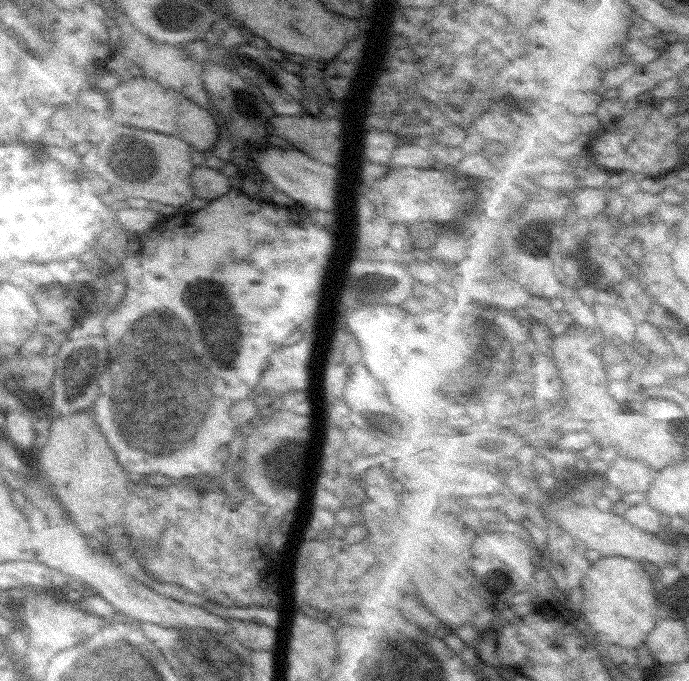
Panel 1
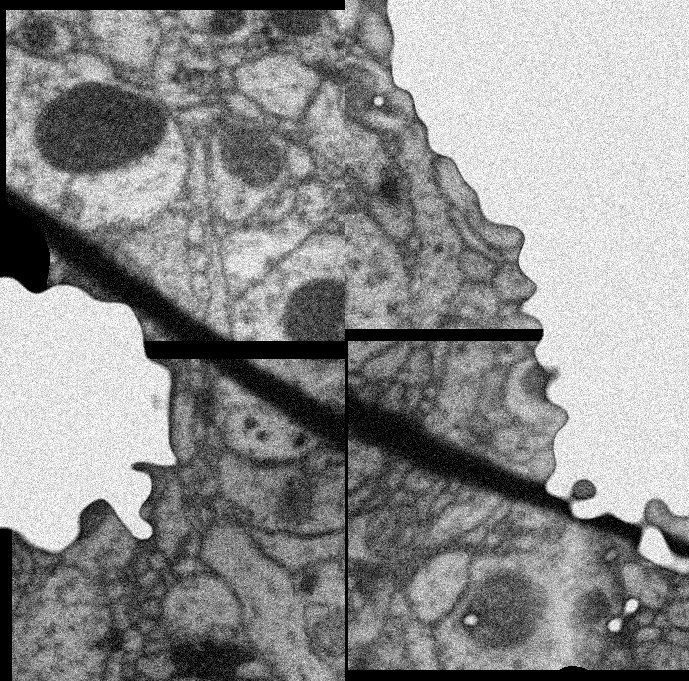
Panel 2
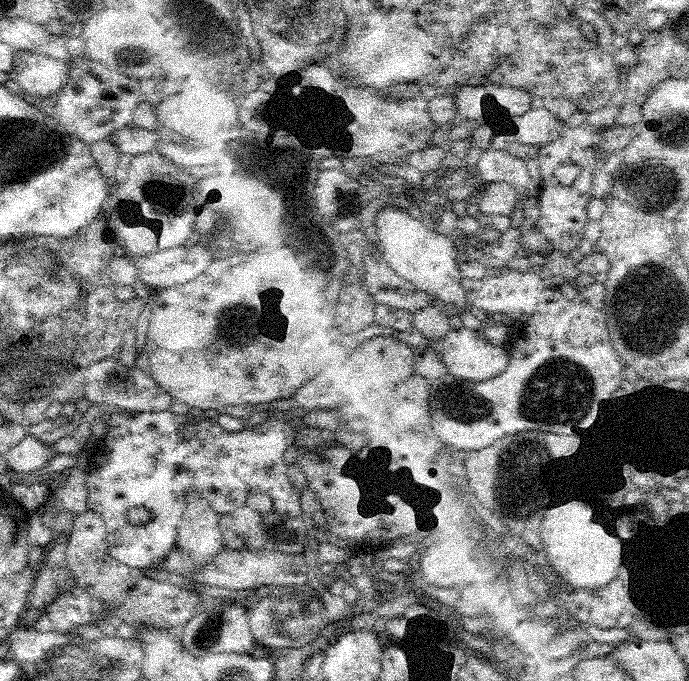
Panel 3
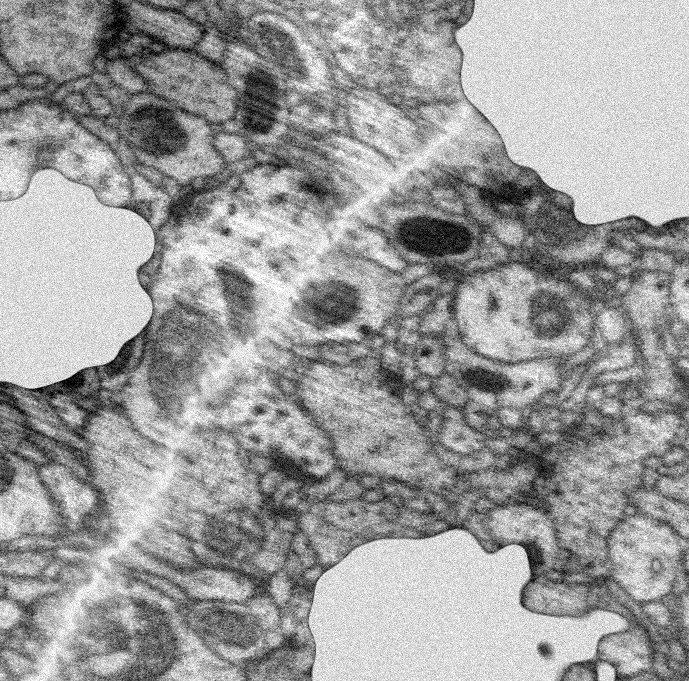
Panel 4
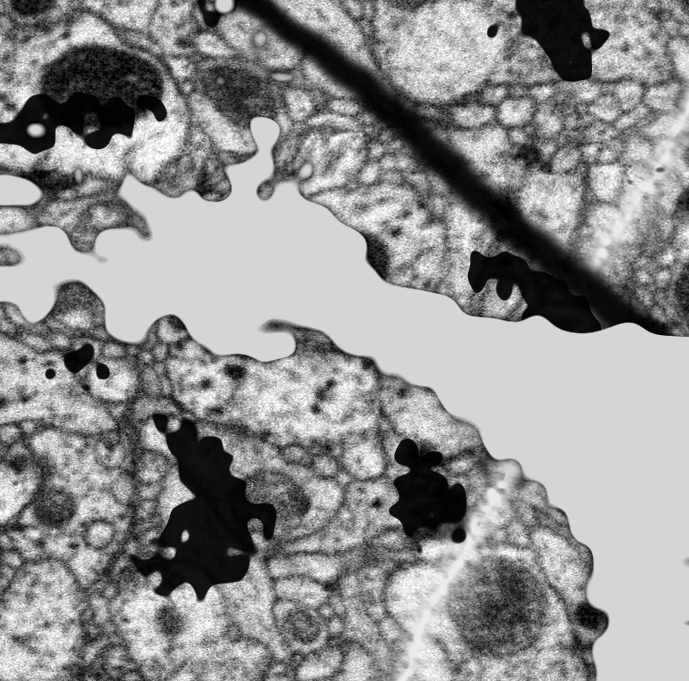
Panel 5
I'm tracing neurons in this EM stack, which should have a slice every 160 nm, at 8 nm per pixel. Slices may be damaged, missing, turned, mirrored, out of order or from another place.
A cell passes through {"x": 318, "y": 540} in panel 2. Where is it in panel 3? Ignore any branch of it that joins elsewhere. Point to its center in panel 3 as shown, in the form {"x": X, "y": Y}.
{"x": 125, "y": 593}

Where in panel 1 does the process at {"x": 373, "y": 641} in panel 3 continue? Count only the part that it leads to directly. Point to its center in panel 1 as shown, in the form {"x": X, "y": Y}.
{"x": 301, "y": 651}

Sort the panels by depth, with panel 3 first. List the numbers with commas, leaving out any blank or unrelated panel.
3, 2, 5, 4, 1

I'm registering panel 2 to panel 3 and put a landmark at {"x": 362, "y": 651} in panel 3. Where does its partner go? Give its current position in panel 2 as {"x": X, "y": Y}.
{"x": 458, "y": 574}

